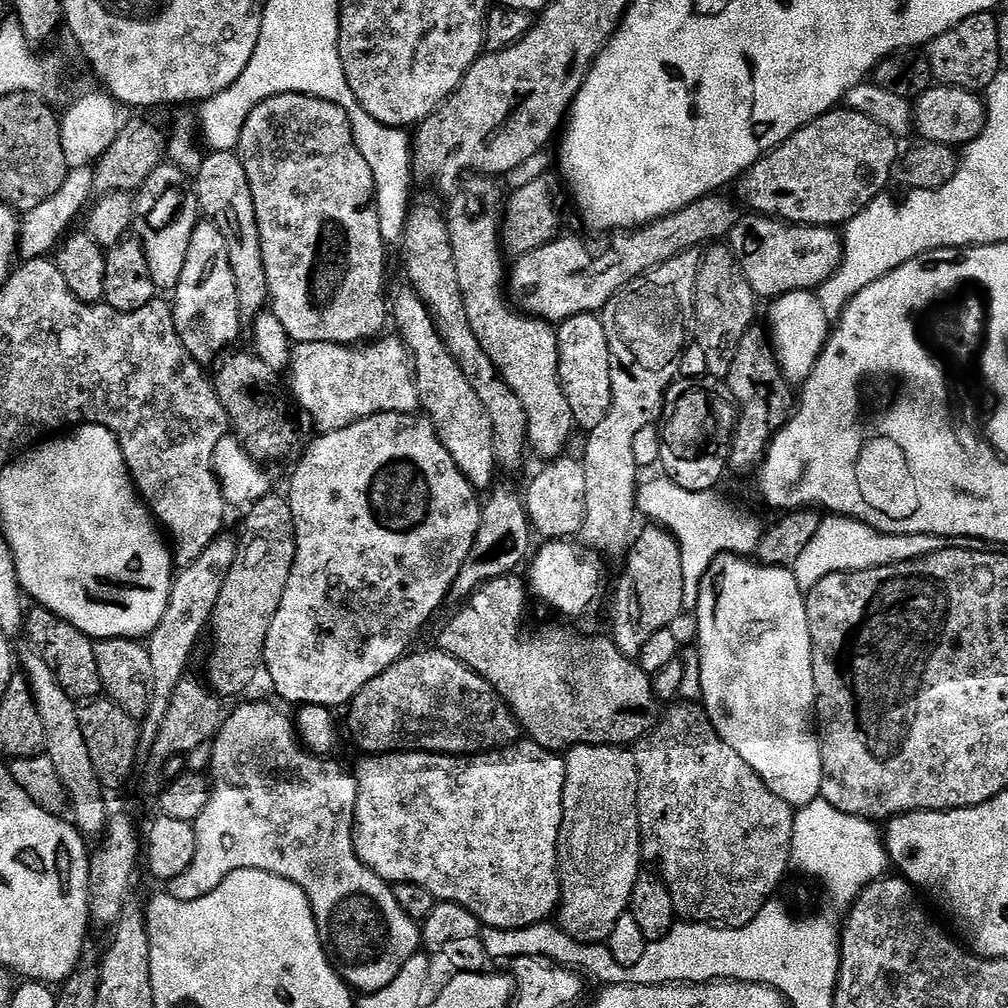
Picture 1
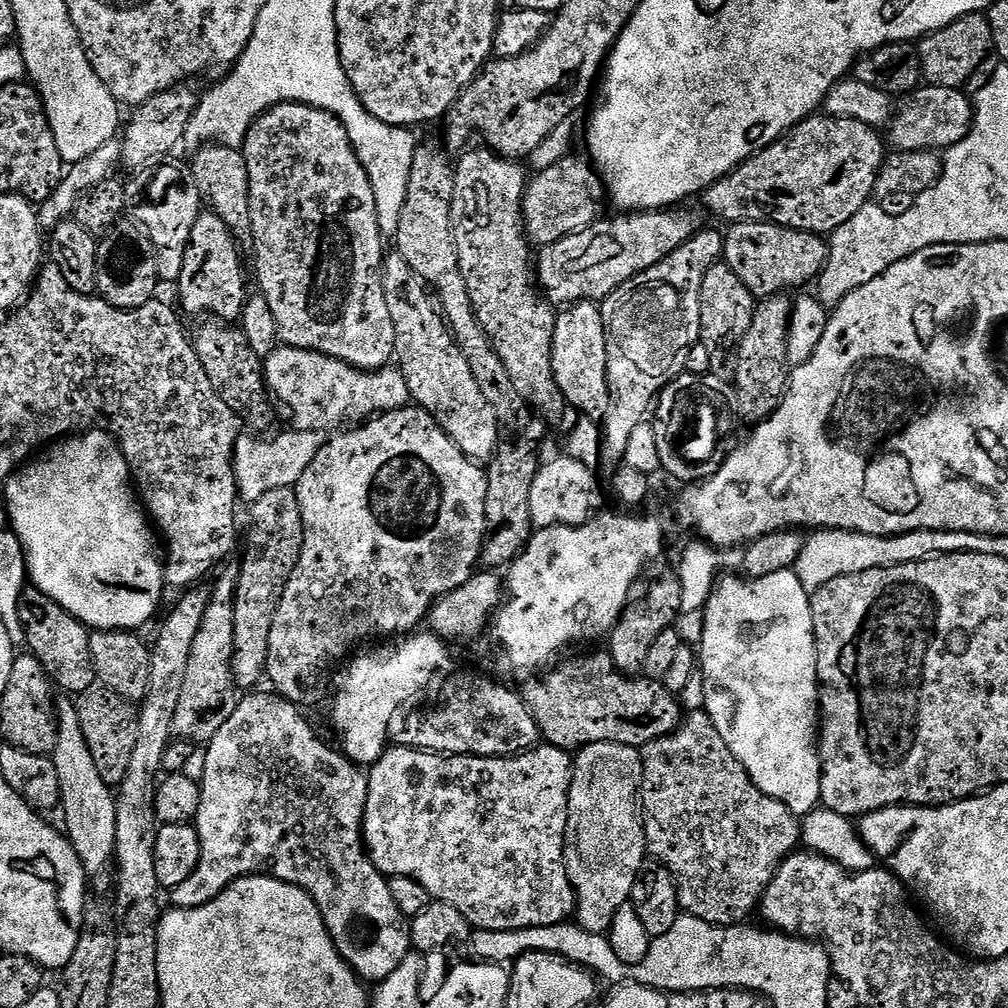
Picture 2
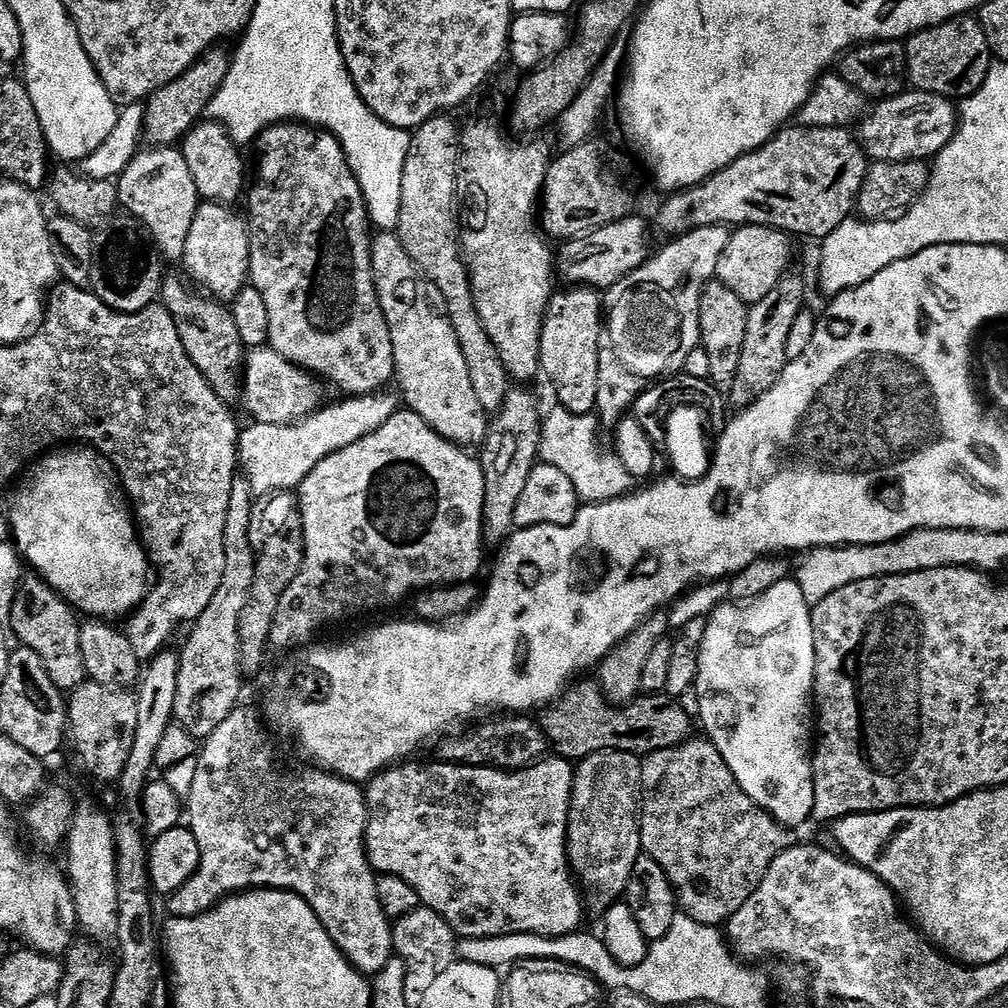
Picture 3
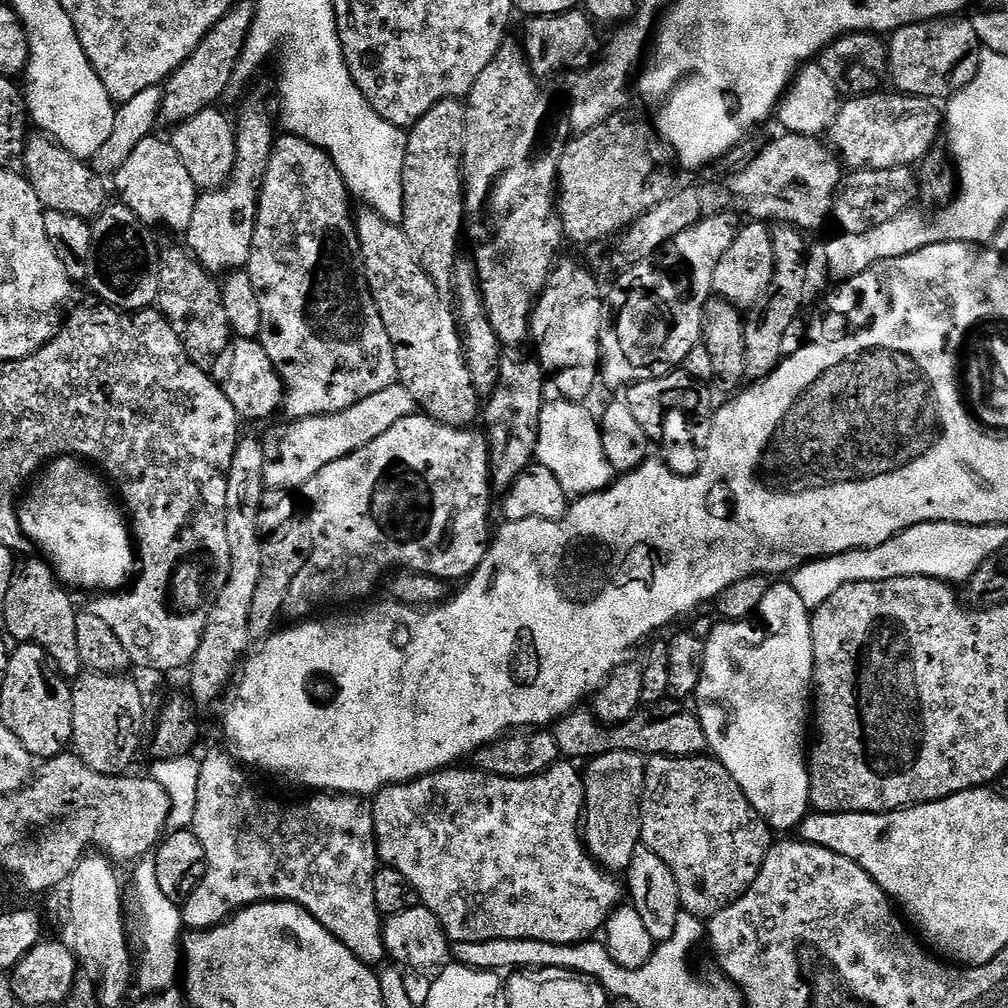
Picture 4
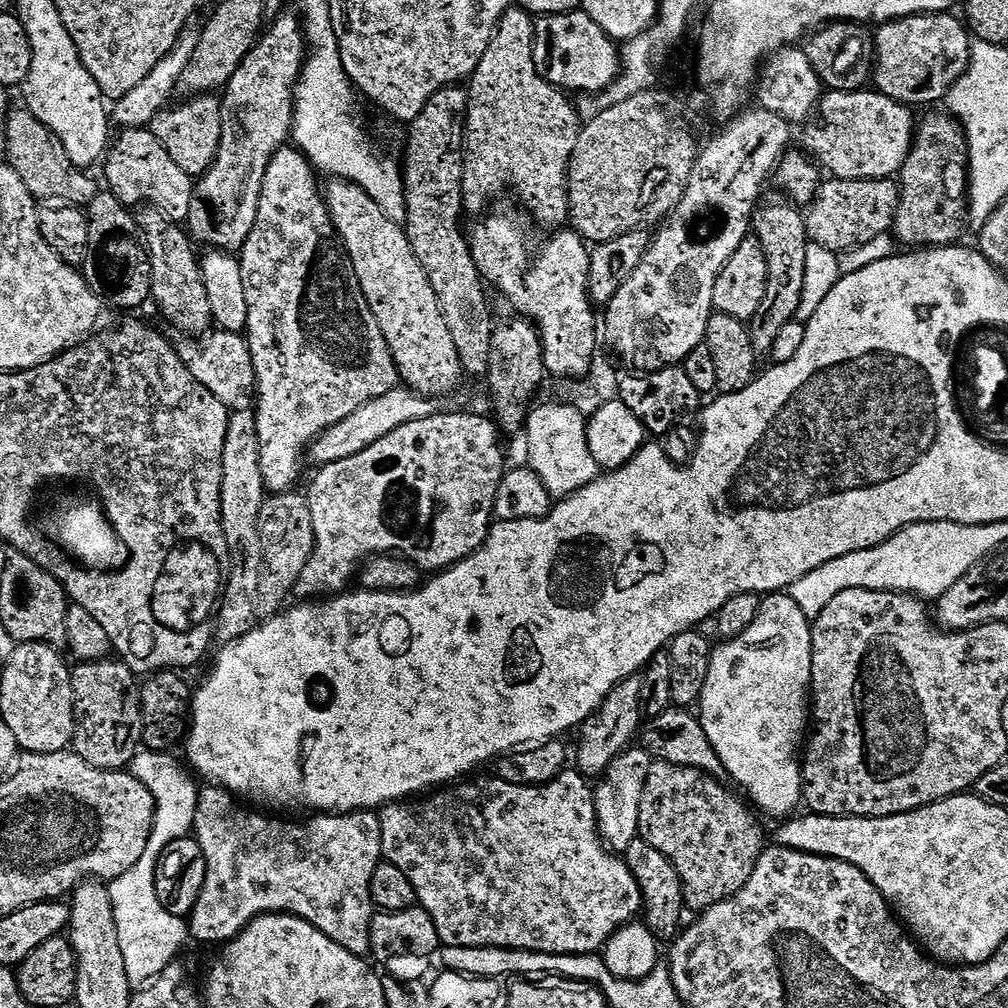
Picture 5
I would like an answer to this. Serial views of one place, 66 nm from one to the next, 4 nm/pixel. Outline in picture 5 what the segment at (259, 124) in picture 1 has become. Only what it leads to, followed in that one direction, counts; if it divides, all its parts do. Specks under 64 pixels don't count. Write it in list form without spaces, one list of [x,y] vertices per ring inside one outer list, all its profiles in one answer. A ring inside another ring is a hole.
[[[285,146],[270,158],[270,166],[266,166],[266,178],[262,178],[262,194],[258,206],[258,218],[254,222],[254,230],[250,230],[250,238],[246,238],[244,247],[238,253],[242,280],[246,286],[246,302],[248,303],[248,327],[246,339],[248,349],[252,354],[254,370],[256,371],[256,397],[254,411],[258,422],[258,442],[262,454],[262,478],[265,489],[269,493],[290,492],[297,487],[300,471],[306,464],[306,453],[312,447],[312,441],[317,440],[327,428],[333,428],[342,418],[350,418],[354,410],[366,406],[374,398],[382,398],[391,388],[397,387],[398,377],[396,363],[390,354],[390,346],[382,334],[382,326],[378,326],[378,318],[370,310],[366,302],[366,294],[362,294],[362,286],[354,274],[354,266],[350,262],[343,244],[334,235],[332,216],[328,212],[325,193],[322,184],[316,181],[317,169],[312,161],[295,146]]]

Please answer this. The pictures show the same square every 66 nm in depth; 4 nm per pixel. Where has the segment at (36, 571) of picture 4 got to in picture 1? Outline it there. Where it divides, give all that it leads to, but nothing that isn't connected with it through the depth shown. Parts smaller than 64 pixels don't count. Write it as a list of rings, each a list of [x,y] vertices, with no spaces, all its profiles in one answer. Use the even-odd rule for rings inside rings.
[[[39,606],[27,609],[24,632],[32,639],[32,644],[36,647],[33,649],[42,654],[50,670],[54,670],[54,678],[58,678],[62,690],[66,690],[70,699],[87,702],[101,695],[102,685],[96,661],[96,644],[92,637],[75,628],[70,622],[66,622],[58,614]]]

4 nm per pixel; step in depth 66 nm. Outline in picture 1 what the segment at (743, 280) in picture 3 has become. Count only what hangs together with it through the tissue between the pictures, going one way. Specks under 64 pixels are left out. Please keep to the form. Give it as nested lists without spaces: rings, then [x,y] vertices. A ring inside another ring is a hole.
[[[759,214],[741,215],[732,231],[730,247],[746,274],[746,282],[760,298],[818,290],[839,270],[844,257],[844,242],[835,227],[789,224]]]

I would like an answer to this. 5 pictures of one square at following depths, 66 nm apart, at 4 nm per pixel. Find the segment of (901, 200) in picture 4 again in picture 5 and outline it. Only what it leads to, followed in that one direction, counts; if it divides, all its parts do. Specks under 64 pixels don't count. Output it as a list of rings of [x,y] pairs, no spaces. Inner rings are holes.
[[[828,178],[820,185],[816,197],[807,205],[804,229],[808,231],[809,241],[824,246],[837,254],[849,252],[851,248],[874,242],[874,238],[889,235],[896,223],[896,211],[900,205],[900,186],[895,179],[887,180],[838,180]]]

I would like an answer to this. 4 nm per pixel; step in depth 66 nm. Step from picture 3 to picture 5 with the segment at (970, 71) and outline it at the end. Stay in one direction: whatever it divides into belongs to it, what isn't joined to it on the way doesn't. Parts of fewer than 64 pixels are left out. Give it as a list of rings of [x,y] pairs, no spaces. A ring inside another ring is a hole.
[[[951,11],[933,12],[918,16],[903,16],[901,20],[889,20],[881,23],[877,28],[880,29],[875,29],[874,32],[874,88],[875,91],[881,92],[886,98],[894,98],[894,102],[898,102],[899,104],[907,104],[909,106],[917,106],[916,104],[932,104],[928,106],[939,105],[936,103],[939,100],[941,103],[947,97],[949,90],[958,82],[958,78],[962,78],[962,74],[966,74],[966,70],[972,61],[973,33],[970,31],[969,25],[960,16],[953,14]]]

